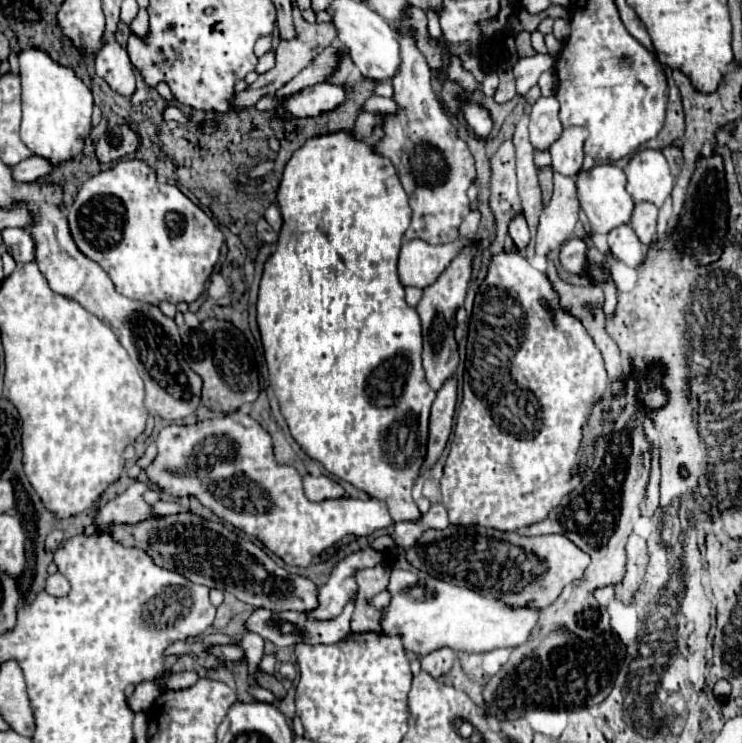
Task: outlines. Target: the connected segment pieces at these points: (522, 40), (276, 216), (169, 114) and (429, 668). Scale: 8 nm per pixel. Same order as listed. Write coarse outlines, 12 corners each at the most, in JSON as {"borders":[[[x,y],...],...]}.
{"borders":[[[530,32],[516,36],[516,50],[520,56],[536,56],[530,44]],[[270,206],[264,218],[276,232],[282,228],[278,206]],[[171,104],[163,113],[165,120],[184,124],[189,120],[180,109]],[[440,648],[420,660],[432,678],[450,672],[454,650]]]}

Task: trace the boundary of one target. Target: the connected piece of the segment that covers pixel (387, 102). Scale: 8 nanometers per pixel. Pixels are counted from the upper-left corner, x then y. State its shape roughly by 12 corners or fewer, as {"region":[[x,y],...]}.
{"region":[[372,96],[364,102],[364,112],[398,112],[392,98]]}

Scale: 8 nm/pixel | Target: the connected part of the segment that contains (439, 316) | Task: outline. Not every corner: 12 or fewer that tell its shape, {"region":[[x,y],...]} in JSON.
{"region":[[464,248],[416,306],[434,390],[456,374],[456,310],[472,276]]}

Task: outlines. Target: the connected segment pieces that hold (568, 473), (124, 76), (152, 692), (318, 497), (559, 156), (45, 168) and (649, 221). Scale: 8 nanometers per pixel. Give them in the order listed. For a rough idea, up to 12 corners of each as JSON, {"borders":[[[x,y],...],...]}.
{"borders":[[[520,250],[474,300],[452,524],[542,522],[580,476],[600,350]],[[114,40],[96,54],[96,74],[122,96],[136,90],[128,52]],[[142,682],[130,696],[134,712],[150,708],[158,696],[154,684]],[[304,476],[312,502],[342,498],[344,488],[328,476]],[[566,128],[552,144],[552,170],[576,176],[584,162],[584,128]],[[30,156],[12,168],[18,182],[34,182],[56,166]],[[638,202],[630,226],[642,244],[656,240],[658,208]]]}

